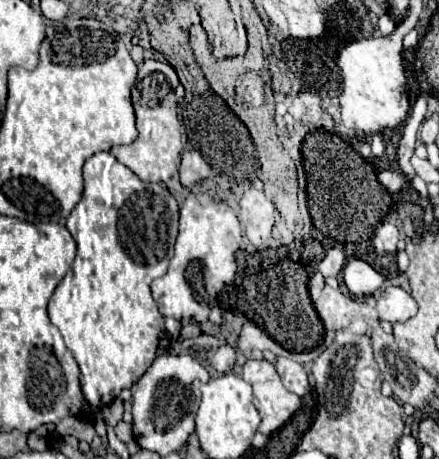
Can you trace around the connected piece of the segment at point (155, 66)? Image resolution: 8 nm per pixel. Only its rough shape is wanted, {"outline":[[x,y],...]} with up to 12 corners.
{"outline":[[145,60],[133,98],[139,136],[111,150],[143,182],[167,182],[183,144],[177,72]]}

